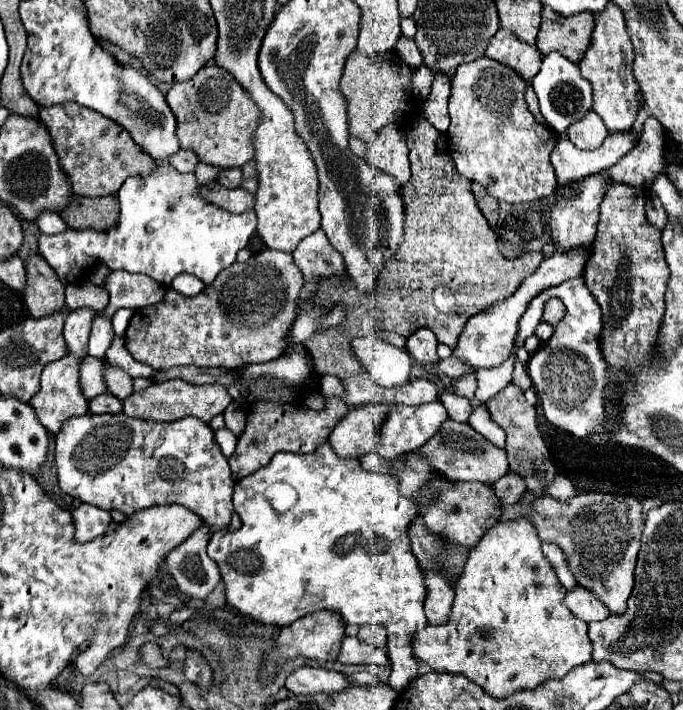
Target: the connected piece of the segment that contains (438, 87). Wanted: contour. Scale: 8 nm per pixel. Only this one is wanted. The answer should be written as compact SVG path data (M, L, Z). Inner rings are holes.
M435 73L431 95L423 101L425 119L441 133L445 133L447 127L449 127L449 115L447 115L449 91L451 91L449 79L445 75L441 75L441 73Z

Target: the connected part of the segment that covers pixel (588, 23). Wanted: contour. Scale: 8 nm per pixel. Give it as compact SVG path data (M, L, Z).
M543 7L541 31L537 35L535 47L543 55L551 51L559 51L569 61L579 63L591 41L593 27L595 27L593 15L575 15L571 19L563 19L563 15L555 15L555 11Z

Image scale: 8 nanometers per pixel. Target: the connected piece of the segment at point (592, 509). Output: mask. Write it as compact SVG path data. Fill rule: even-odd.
M595 491L579 493L565 503L551 499L549 495L535 495L531 503L521 499L515 505L503 507L501 521L513 521L519 517L529 519L533 523L533 527L537 529L541 541L555 541L559 547L563 547L563 551L567 553L567 559L569 559L569 567L575 573L579 585L593 591L611 609L611 613L623 613L623 607L633 591L633 571L635 571L641 533L643 533L641 501L635 497L627 497L627 501L631 503L629 507L623 505L623 495L615 495L615 493L607 495L607 493L595 493Z

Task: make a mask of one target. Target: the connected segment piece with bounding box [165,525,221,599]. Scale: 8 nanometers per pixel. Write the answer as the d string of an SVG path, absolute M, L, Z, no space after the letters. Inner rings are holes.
M203 525L185 543L175 547L165 561L177 587L193 599L205 599L221 581L216 563L205 551L209 539L211 533Z

